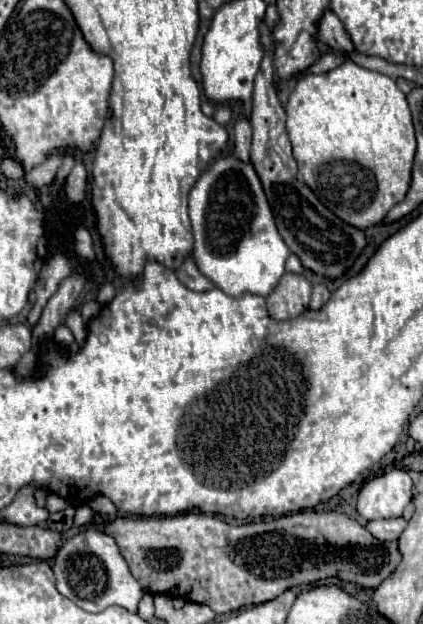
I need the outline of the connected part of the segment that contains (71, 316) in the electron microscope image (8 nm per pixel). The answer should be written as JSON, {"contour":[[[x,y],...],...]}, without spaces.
{"contour":[[[69,310],[67,318],[65,318],[65,326],[73,332],[73,336],[75,336],[77,344],[79,344],[79,346],[83,346],[87,332],[85,332],[85,322],[83,322],[83,318],[81,318],[81,314],[79,314],[77,310]]]}

